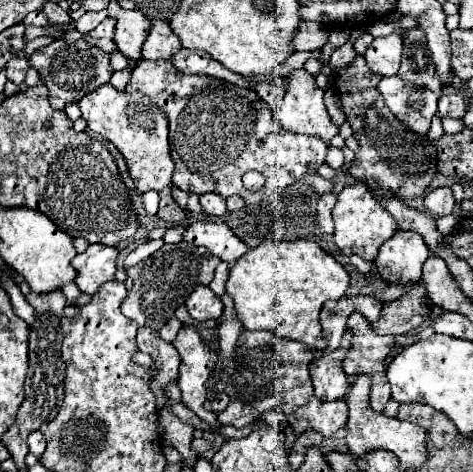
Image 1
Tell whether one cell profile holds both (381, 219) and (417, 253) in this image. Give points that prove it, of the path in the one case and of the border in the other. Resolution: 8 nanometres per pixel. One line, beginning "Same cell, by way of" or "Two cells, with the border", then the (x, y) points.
Two cells, with the border (373, 262), (374, 259), (378, 256), (381, 246), (385, 244), (386, 241), (391, 240), (391, 238), (395, 234), (397, 234), (399, 230), (401, 230)

